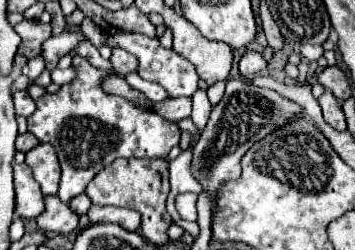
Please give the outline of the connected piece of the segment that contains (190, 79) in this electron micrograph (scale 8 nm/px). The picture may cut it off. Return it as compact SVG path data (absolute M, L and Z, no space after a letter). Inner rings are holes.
M120 33L120 35L108 35L108 39L106 39L104 45L108 45L110 49L112 49L112 47L120 47L120 49L124 49L124 51L136 55L136 59L138 59L138 69L136 69L136 73L138 73L142 79L146 79L146 81L160 83L160 85L168 91L170 97L192 97L192 95L194 95L196 83L198 83L194 65L192 65L188 59L180 57L176 51L164 49L164 47L160 45L160 39L158 39L158 37L156 37L156 39L148 39L146 35Z

